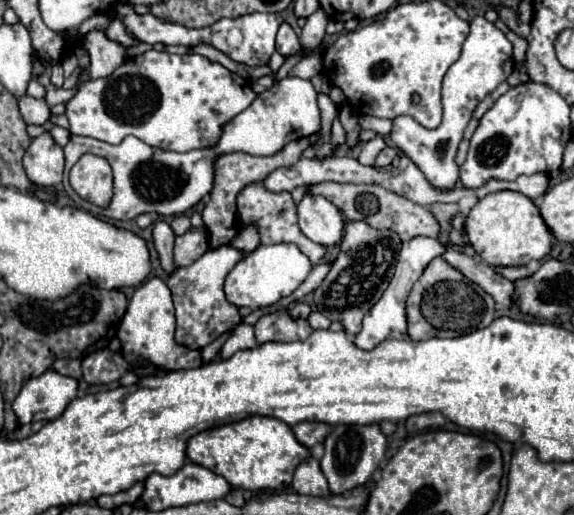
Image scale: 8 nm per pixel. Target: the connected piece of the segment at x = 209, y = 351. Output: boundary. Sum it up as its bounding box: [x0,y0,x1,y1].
[201,334,229,362]

